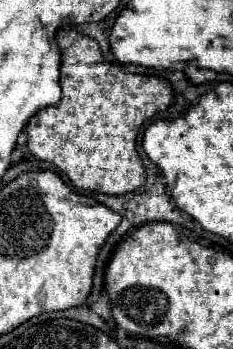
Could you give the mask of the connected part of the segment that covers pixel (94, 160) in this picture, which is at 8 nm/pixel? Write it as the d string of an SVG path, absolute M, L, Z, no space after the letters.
M58 30L56 44L62 52L60 64L60 86L62 86L62 100L56 106L40 110L28 122L28 150L46 162L56 162L56 166L70 176L70 180L78 188L96 190L102 194L126 194L140 188L146 182L142 160L136 152L136 136L144 120L154 116L156 112L166 110L174 102L172 88L166 80L156 76L132 74L124 68L110 64L102 58L98 42L90 36L84 36L76 30Z

